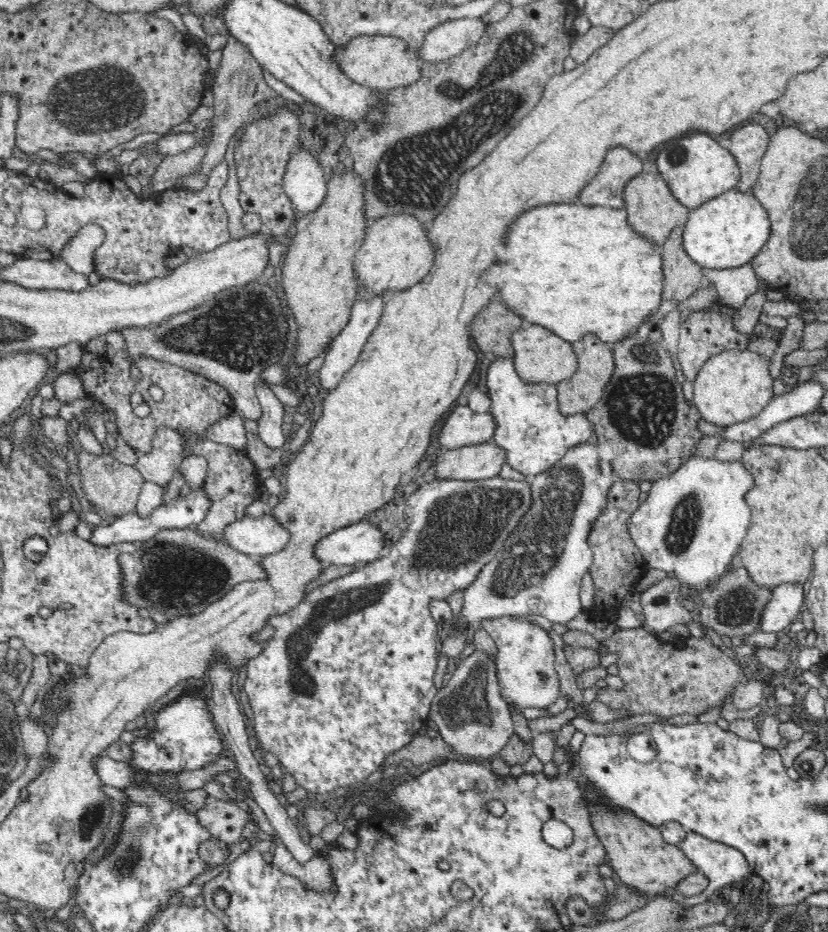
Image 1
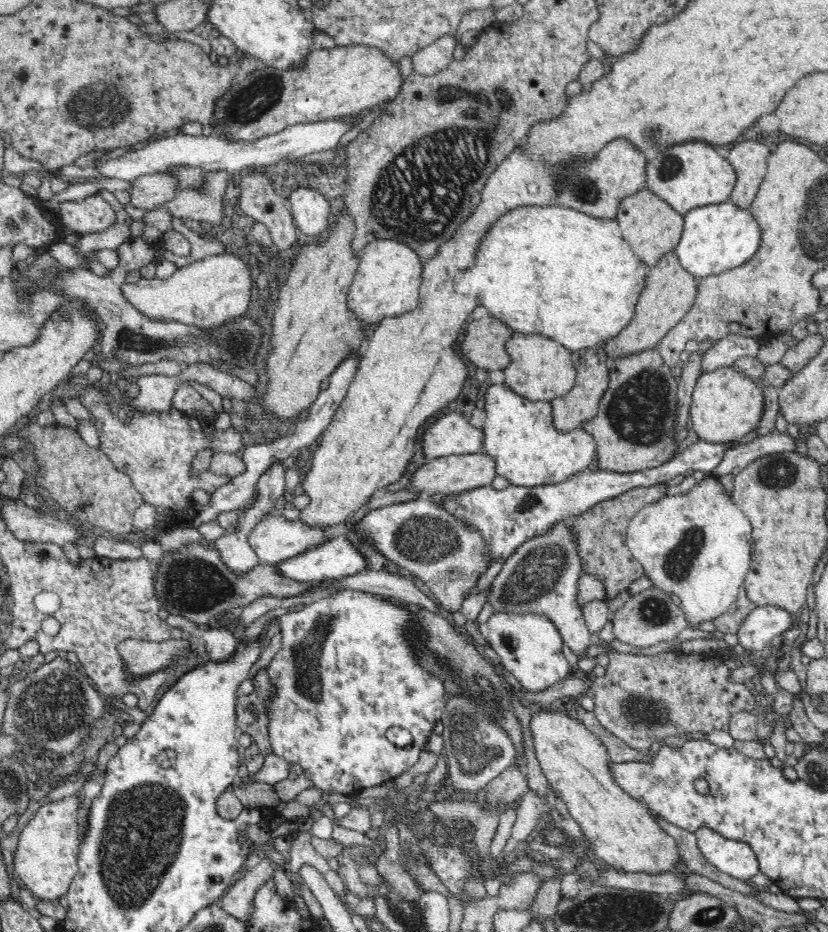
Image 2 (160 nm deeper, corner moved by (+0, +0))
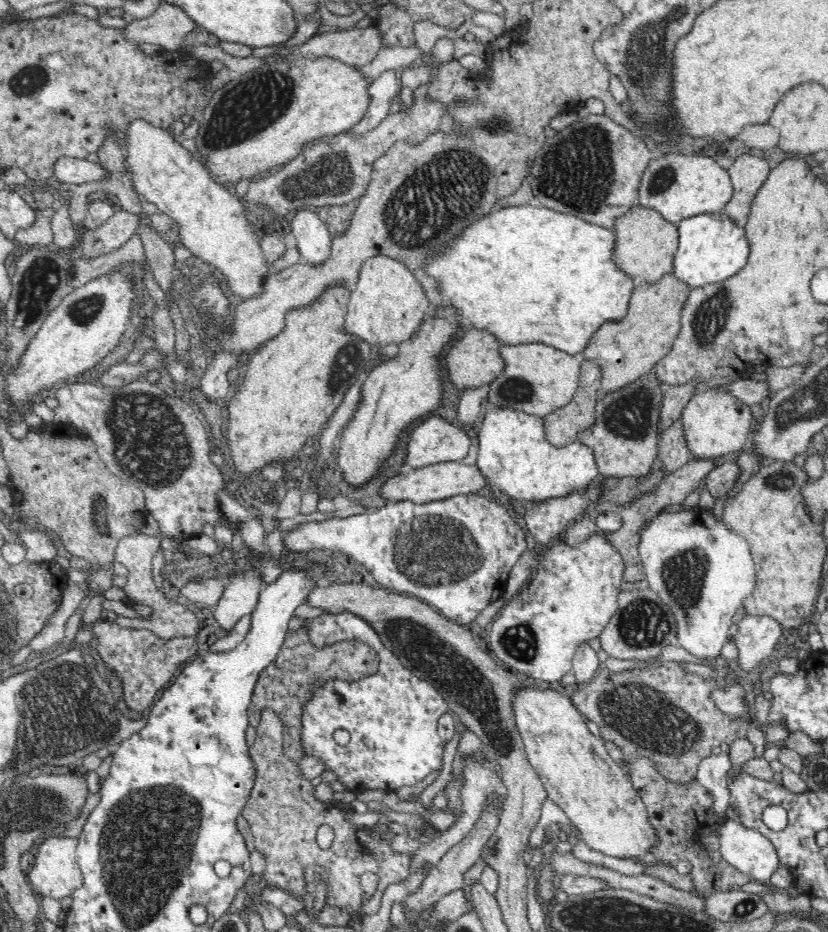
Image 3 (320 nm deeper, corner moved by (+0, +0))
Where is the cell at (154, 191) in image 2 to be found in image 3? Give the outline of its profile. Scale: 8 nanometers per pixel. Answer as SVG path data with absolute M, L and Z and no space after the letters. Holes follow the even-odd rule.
M117 206L116 212L105 223L83 235L80 260L96 258L124 246L136 233L139 220L140 214L132 214Z

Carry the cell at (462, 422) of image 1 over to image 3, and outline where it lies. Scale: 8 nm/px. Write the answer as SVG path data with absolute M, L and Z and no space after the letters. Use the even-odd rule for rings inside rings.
M430 418L416 426L406 444L408 469L458 461L468 455L472 440L464 429L456 428L448 420Z

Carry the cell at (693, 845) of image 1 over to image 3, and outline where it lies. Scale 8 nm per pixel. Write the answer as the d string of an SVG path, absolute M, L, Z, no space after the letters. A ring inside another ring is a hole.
M728 818L716 830L710 830L709 834L720 843L718 846L719 856L722 856L727 863L748 875L752 880L762 884L770 884L770 878L778 870L780 861L778 861L778 853L776 853L774 845L760 831L746 828L736 820Z

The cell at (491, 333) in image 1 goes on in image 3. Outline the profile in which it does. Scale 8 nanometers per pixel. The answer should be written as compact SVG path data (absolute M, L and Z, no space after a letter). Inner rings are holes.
M472 328L465 330L462 338L446 351L446 370L448 370L448 380L458 388L466 391L468 388L480 388L484 384L490 384L505 367L504 359L500 354L501 344L493 334L487 330Z

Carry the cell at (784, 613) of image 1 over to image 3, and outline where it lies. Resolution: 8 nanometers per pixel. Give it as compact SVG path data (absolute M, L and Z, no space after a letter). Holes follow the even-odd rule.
M742 616L737 622L737 634L734 636L739 656L738 668L752 672L762 663L770 661L776 653L776 646L784 630L774 618L769 616Z

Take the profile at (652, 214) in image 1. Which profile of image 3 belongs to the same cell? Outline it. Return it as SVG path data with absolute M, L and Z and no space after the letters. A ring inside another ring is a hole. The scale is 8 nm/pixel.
M636 203L626 215L617 218L614 233L614 262L622 272L629 274L637 282L652 284L652 282L658 282L664 274L673 272L673 260L679 245L679 234L676 223L668 222L656 210L646 209L646 207L642 207L642 205Z

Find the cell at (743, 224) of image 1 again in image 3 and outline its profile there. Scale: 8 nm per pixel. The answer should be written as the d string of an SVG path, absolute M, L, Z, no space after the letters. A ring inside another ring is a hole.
M723 212L690 216L676 225L679 245L673 260L673 273L690 289L720 283L747 263L749 242L745 229Z

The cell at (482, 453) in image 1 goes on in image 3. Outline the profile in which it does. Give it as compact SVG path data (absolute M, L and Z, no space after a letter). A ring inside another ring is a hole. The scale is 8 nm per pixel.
M458 461L438 463L418 469L408 469L410 472L400 474L396 478L390 478L386 484L382 484L380 491L382 498L394 502L410 500L415 503L427 503L468 493L485 492L488 482L478 466L466 466Z

